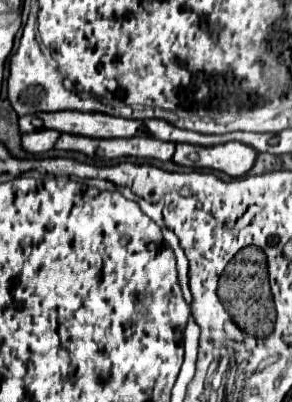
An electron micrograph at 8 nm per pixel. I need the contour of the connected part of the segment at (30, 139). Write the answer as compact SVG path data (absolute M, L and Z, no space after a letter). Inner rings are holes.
M40 129L38 133L26 133L22 137L22 145L28 153L46 153L50 149L54 149L56 141L58 141L60 133L58 131L50 131L50 129Z

